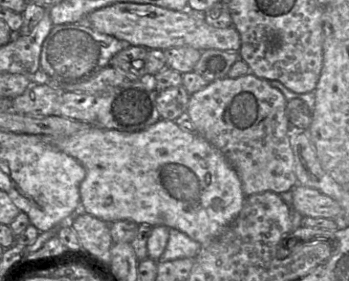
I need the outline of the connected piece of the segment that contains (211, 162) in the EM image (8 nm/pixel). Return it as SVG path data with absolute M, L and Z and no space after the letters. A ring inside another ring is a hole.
M160 119L146 129L135 132L123 132L91 126L89 129L80 131L71 136L53 137L58 138L56 140L56 148L75 158L86 171L85 178L80 184L82 211L101 219L107 224L111 224L118 220L130 220L138 225L148 224L151 227L164 225L168 228L174 228L183 232L199 244L205 244L217 237L226 227L228 227L238 216L243 207L246 196L242 190L240 178L228 159L198 133L184 130L174 121Z

